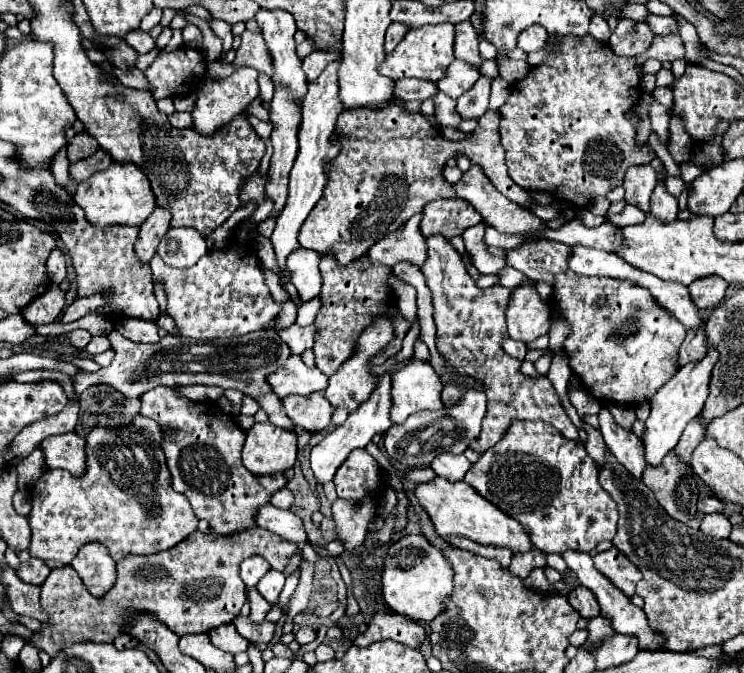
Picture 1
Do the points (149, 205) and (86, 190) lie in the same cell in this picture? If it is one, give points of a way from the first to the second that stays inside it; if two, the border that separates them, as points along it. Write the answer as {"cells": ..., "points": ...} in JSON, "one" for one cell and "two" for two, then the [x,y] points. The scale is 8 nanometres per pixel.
{"cells":"one","points":[[107,199]]}

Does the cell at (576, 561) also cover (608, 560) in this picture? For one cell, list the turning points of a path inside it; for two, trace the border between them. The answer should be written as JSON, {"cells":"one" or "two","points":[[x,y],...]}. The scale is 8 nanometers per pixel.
{"cells":"two","points":[[593,558],[597,571],[600,571],[618,590],[622,591],[622,594],[629,598]]}

